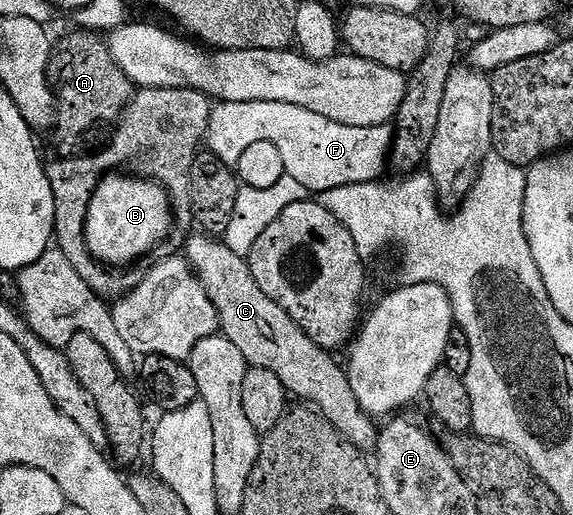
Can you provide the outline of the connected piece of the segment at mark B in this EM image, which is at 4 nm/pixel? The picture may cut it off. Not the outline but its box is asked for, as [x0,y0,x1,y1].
[86,172,172,268]

